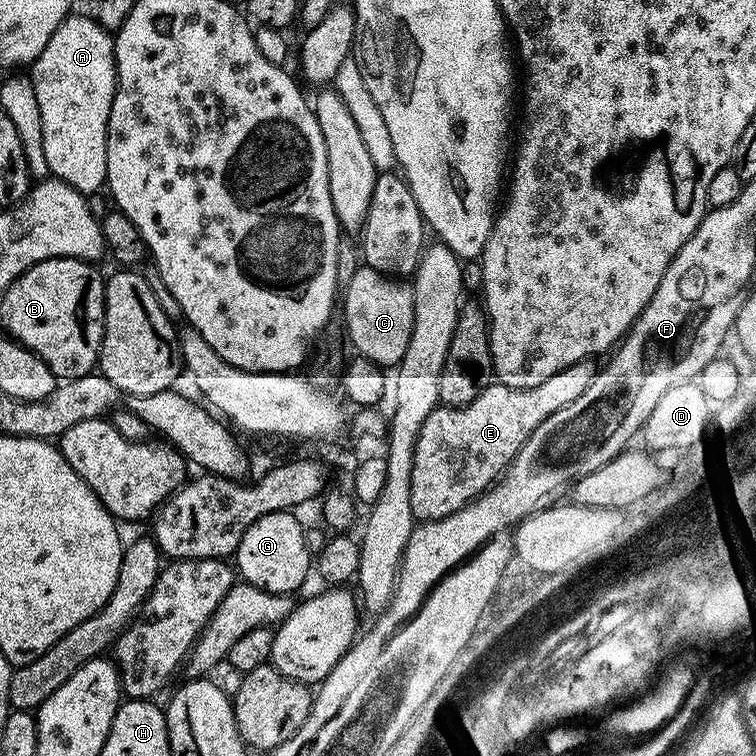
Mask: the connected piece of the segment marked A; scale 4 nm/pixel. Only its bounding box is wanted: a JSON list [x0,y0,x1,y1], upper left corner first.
[30,13,116,196]

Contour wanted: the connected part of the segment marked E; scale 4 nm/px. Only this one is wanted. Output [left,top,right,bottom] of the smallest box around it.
[410,358,598,522]

